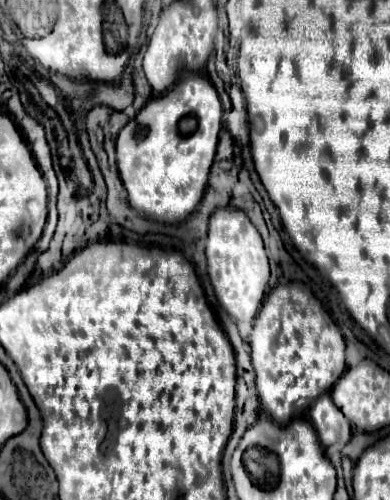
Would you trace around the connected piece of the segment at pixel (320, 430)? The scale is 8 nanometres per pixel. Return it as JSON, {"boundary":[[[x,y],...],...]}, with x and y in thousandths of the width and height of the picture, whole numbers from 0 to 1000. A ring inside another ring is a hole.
{"boundary":[[[828,788],[823,796],[813,796],[813,804],[803,804],[792,836],[833,896],[859,884],[874,884],[874,888],[895,884],[900,848],[874,828],[874,820],[864,820],[864,812],[854,812],[854,800],[844,788]]]}

